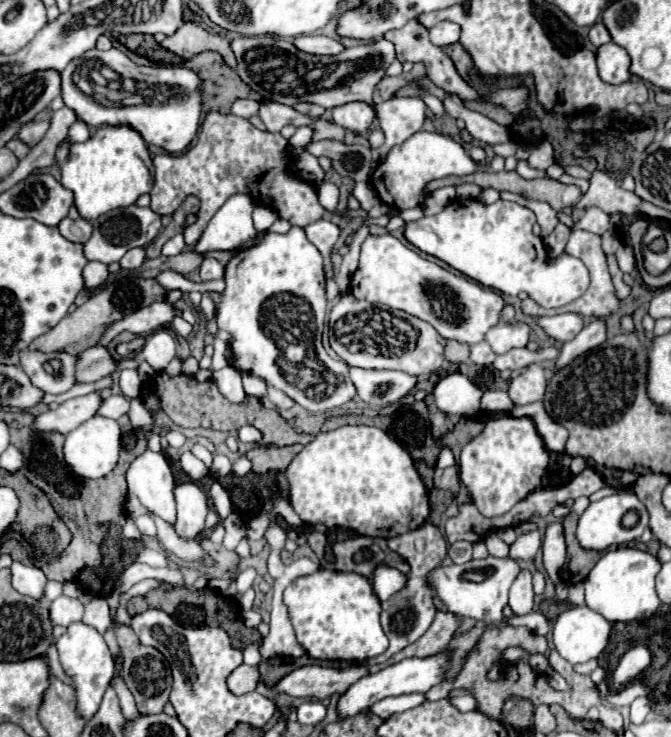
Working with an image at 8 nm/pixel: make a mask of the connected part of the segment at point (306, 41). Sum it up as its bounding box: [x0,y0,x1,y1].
[292,35,344,55]

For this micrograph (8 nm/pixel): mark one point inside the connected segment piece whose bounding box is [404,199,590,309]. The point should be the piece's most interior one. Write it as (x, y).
(493, 244)

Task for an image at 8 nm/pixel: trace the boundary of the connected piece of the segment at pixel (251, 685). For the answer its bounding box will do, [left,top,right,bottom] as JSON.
[226,665,264,695]

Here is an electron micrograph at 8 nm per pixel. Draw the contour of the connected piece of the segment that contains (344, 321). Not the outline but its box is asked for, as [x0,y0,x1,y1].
[330,293,444,377]

